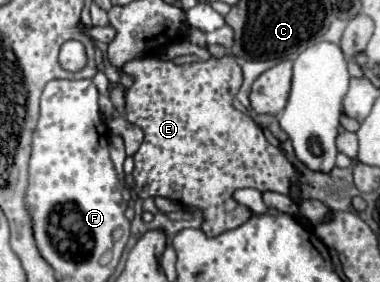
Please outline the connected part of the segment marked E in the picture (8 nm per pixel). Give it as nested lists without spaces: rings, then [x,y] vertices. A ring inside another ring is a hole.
[[[224,55],[222,59],[210,57],[208,61],[198,61],[190,65],[174,65],[158,57],[144,57],[128,61],[122,67],[124,73],[134,77],[134,85],[126,91],[126,119],[144,131],[144,141],[134,153],[136,195],[146,197],[166,197],[184,207],[202,211],[202,231],[208,237],[216,237],[224,231],[236,229],[250,219],[246,207],[234,201],[234,191],[242,187],[252,187],[258,191],[288,193],[290,185],[300,179],[298,169],[284,157],[278,147],[272,147],[262,129],[244,113],[232,107],[232,99],[242,85],[242,69],[236,57]]]

